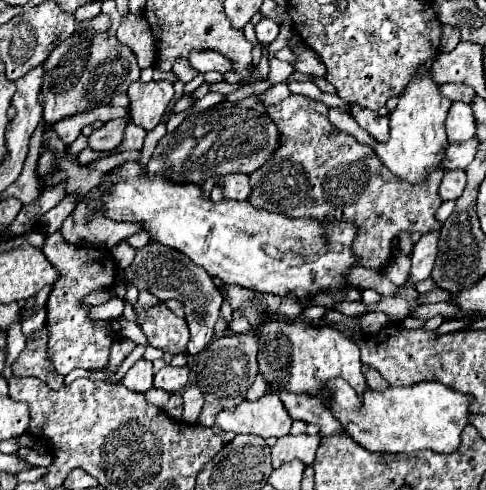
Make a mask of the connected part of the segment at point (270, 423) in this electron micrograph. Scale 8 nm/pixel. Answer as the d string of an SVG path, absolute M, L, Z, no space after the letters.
M267 392L255 402L243 400L233 410L223 410L217 414L217 426L223 430L233 430L235 434L257 434L263 438L281 438L289 434L293 420L277 394Z

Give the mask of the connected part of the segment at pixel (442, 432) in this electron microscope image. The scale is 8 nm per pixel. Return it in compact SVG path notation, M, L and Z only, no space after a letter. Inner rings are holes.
M329 380L325 384L325 406L345 424L345 432L369 452L417 452L433 450L451 454L461 444L461 430L469 424L469 396L453 392L439 382L417 382L401 388L387 388L383 392L365 390L363 400L355 404L355 392L345 380Z

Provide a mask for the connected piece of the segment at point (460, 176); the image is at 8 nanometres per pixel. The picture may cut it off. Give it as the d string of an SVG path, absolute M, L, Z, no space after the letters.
M463 170L445 172L445 178L439 186L441 200L457 200L461 196L463 188L465 188L465 172Z

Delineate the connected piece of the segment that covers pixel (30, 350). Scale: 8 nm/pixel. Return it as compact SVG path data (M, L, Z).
M43 324L43 328L37 332L37 336L27 340L27 346L17 356L17 360L13 362L11 368L13 368L15 376L35 376L35 378L43 380L49 388L59 390L63 386L65 376L61 376L53 370L53 362L49 360L49 354L47 354L47 338L49 338L49 330Z

